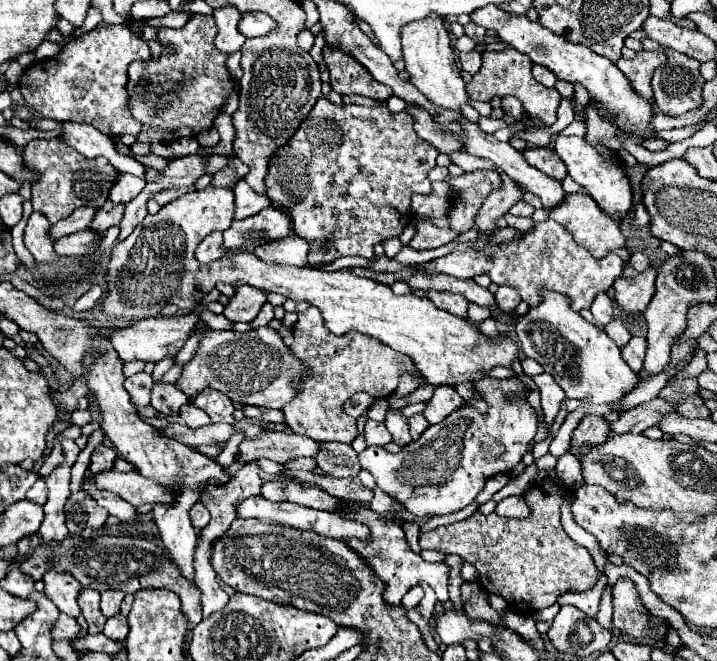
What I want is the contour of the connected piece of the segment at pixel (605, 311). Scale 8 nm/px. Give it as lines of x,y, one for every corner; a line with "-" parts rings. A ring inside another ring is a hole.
598,293
594,297
594,303
592,303
590,311
596,319
596,325
606,325
614,317
614,299
608,293

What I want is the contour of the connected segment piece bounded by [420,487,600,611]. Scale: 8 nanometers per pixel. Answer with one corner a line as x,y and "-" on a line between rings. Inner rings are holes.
534,487
534,493
528,495
526,503
532,509
528,519
474,513
466,521
420,533
420,547
460,555
476,567
482,589
500,595
510,607
518,609
534,603
534,611
540,611
550,607
562,593
592,589
598,583
600,571
596,569
590,551
574,543
562,529
562,497
554,493
546,495
546,491

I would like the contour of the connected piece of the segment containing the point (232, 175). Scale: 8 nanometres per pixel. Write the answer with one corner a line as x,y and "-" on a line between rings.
234,153
228,157
230,159
228,164
213,176
211,184
234,189
236,183
248,175
248,165
244,165

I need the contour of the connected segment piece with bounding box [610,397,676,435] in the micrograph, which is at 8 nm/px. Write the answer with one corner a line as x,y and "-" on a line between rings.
656,397
650,403
642,403
634,409
628,409
618,417
618,421
610,423
610,433
620,435
620,433
642,433
644,429
656,425
656,419
662,417
662,413
674,413
676,409
670,407
668,401
662,401

